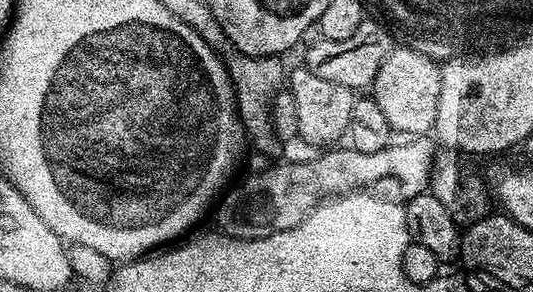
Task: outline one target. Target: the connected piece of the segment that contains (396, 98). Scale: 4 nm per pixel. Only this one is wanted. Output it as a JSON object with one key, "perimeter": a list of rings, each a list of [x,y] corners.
{"perimeter":[[[395,47],[380,68],[372,85],[372,99],[388,118],[388,126],[406,138],[422,138],[433,133],[440,106],[442,70],[440,64],[408,47]]]}

